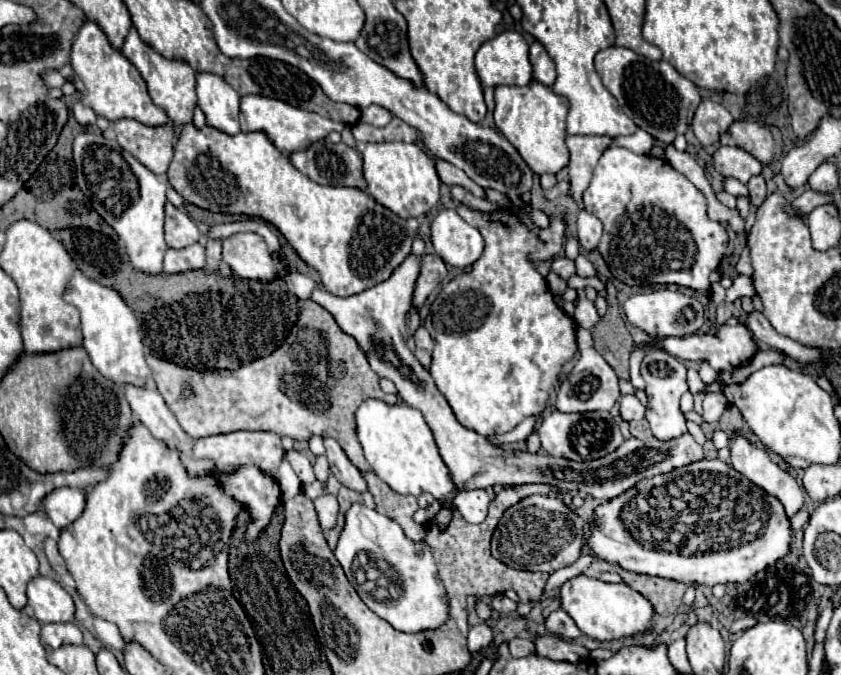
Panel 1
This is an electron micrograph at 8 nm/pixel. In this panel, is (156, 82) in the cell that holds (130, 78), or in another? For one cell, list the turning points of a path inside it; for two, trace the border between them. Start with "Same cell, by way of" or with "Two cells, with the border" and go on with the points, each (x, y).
Two cells, with the border (120, 49), (137, 67), (141, 76), (145, 79), (150, 97), (157, 106), (161, 106), (165, 110), (170, 123)

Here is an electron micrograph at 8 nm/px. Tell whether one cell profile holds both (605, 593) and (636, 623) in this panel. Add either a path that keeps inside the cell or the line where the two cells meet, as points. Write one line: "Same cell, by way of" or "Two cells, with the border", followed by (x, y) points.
Same cell, by way of (624, 610)

